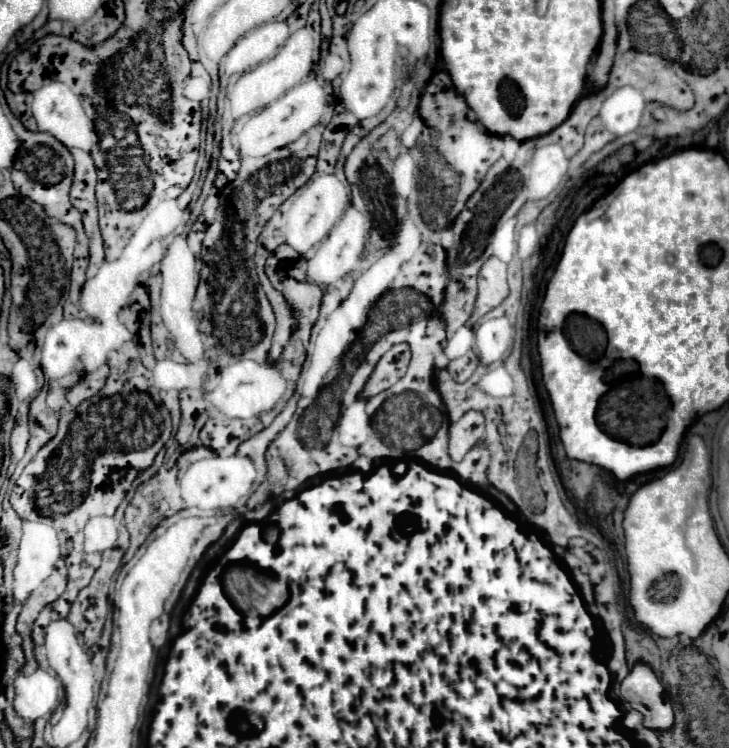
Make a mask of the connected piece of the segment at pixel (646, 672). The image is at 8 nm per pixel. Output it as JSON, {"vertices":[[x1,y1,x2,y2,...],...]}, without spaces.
{"vertices":[[638,660,620,684,622,698,644,716,644,726,654,732,668,732,674,726,674,708,656,672]]}

